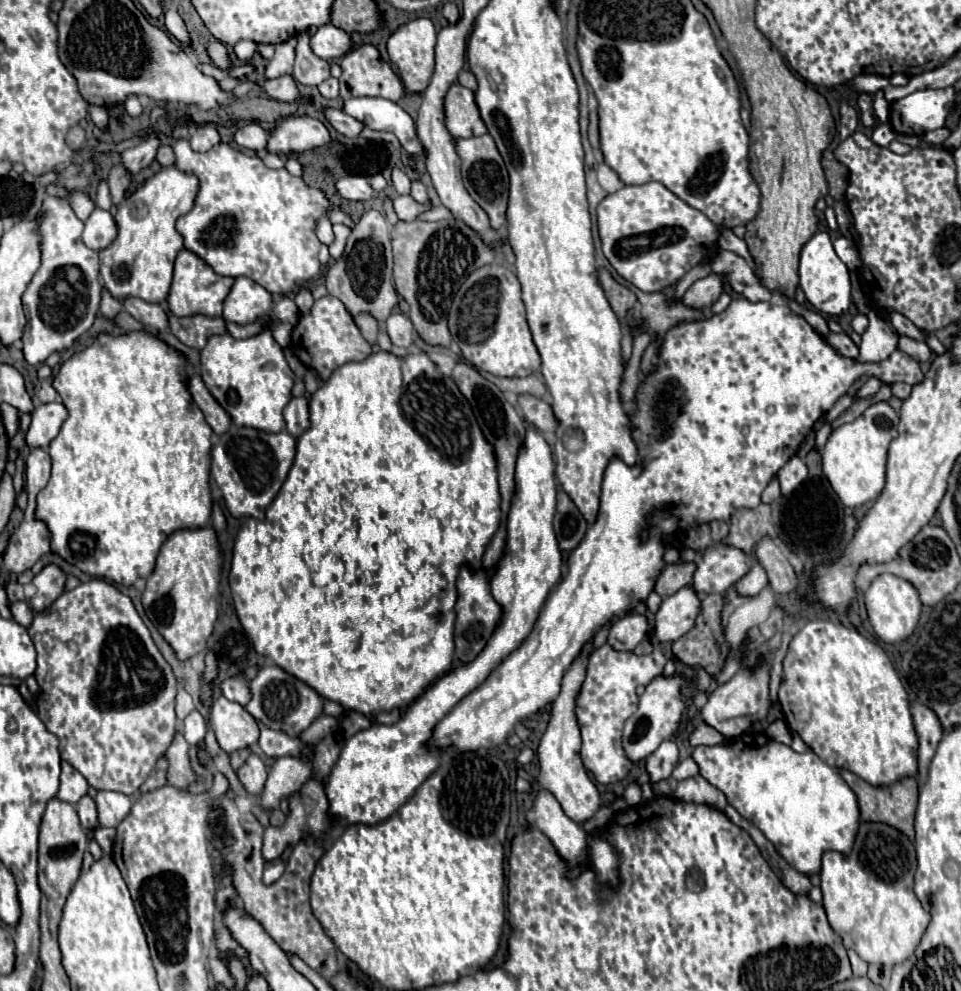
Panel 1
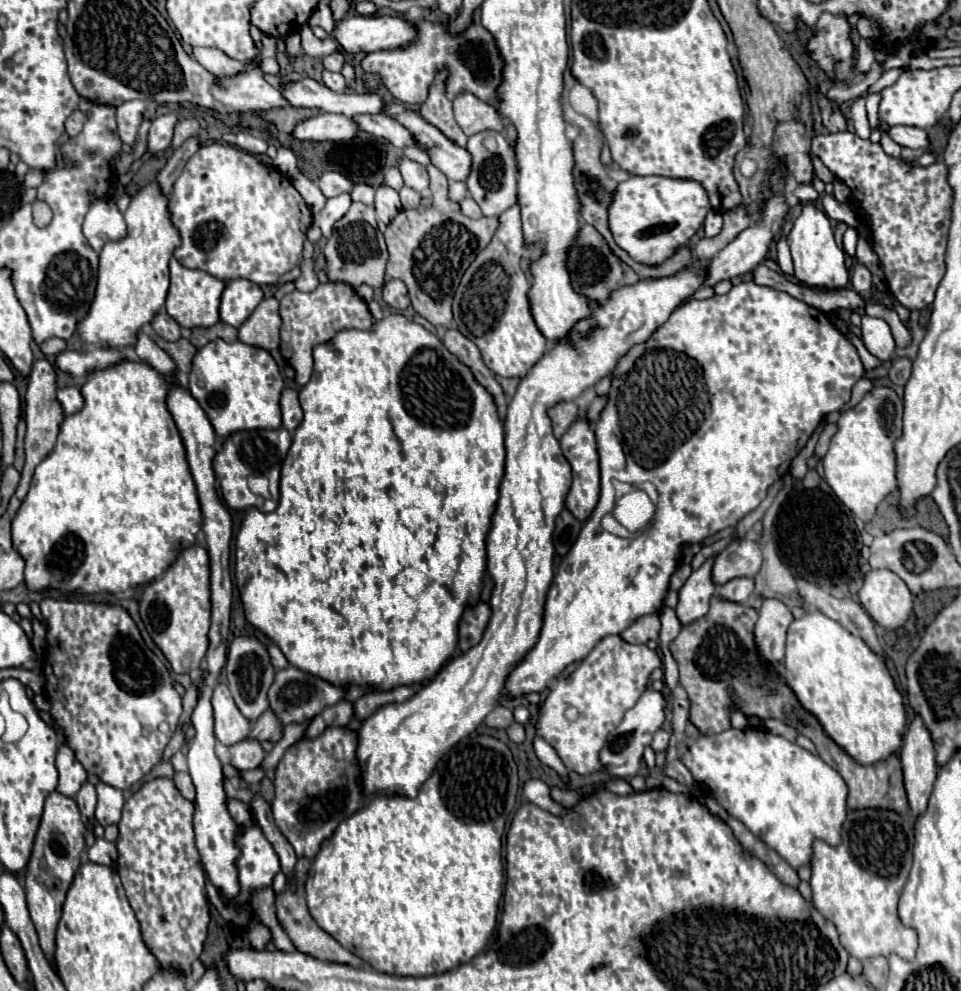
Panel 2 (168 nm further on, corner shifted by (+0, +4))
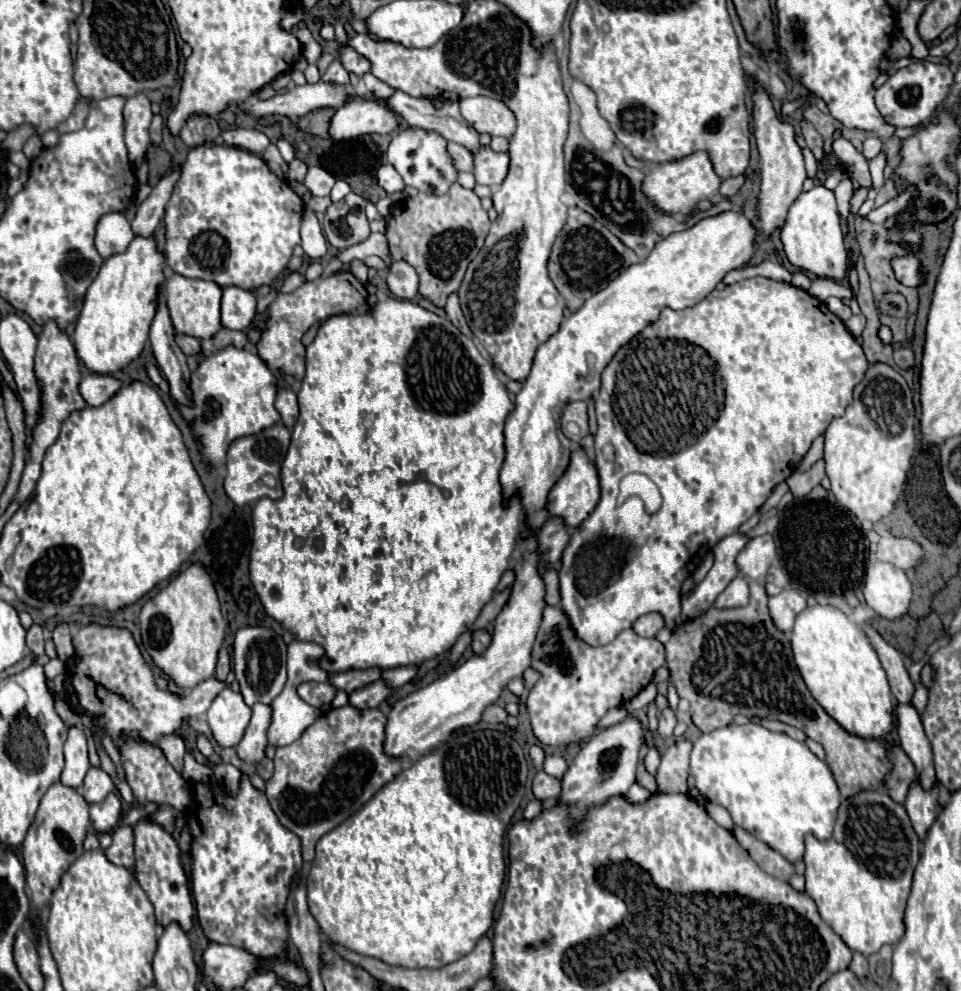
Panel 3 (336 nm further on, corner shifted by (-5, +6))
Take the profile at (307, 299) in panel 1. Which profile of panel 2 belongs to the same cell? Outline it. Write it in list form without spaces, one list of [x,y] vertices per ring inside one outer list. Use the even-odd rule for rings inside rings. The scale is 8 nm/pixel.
[[[305,241],[305,251],[303,251],[303,263],[301,263],[301,275],[299,279],[295,279],[295,287],[299,291],[313,291],[319,281],[317,281],[317,275],[313,271],[313,261],[311,261],[311,255],[313,255],[313,245],[309,241]]]

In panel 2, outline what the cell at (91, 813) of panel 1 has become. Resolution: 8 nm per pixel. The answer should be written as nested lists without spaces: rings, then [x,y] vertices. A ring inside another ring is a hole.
[[[85,783],[81,787],[81,791],[75,795],[75,801],[79,805],[79,811],[83,817],[93,819],[95,813],[95,805],[97,805],[97,795],[95,795],[95,787],[91,783]]]

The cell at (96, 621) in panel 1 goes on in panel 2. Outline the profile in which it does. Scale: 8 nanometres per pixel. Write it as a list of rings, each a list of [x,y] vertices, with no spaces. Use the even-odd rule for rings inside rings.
[[[45,597],[39,603],[47,629],[47,657],[43,665],[45,697],[51,703],[51,717],[65,735],[65,743],[73,749],[83,769],[97,775],[103,783],[117,789],[131,789],[133,783],[145,779],[161,761],[179,715],[181,697],[173,687],[167,665],[145,645],[129,611],[121,605],[97,601],[69,601]]]

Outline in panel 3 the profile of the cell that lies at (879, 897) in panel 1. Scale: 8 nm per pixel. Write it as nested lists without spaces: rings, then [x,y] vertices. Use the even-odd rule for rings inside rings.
[[[868,789],[860,791],[848,799],[842,799],[838,809],[834,833],[826,841],[818,841],[816,837],[804,837],[806,853],[804,853],[804,877],[806,889],[816,907],[820,917],[842,937],[842,941],[858,953],[872,955],[882,945],[894,945],[904,935],[904,911],[906,899],[910,895],[912,873],[918,863],[918,847],[920,839],[910,825],[908,813],[904,805],[892,801],[882,789]]]

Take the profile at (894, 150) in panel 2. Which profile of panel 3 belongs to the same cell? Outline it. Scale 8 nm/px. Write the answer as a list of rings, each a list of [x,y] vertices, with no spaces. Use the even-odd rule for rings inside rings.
[[[814,277],[812,285],[808,289],[808,293],[820,301],[828,299],[828,297],[840,297],[840,299],[850,299],[850,289],[844,283],[838,283],[834,279],[826,279],[826,277]]]

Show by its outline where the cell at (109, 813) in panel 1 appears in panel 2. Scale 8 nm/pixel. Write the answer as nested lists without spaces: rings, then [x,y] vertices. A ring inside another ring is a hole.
[[[97,783],[97,809],[95,809],[95,819],[107,827],[113,823],[119,823],[121,819],[121,809],[125,805],[125,795],[121,789],[115,789],[107,783]]]

